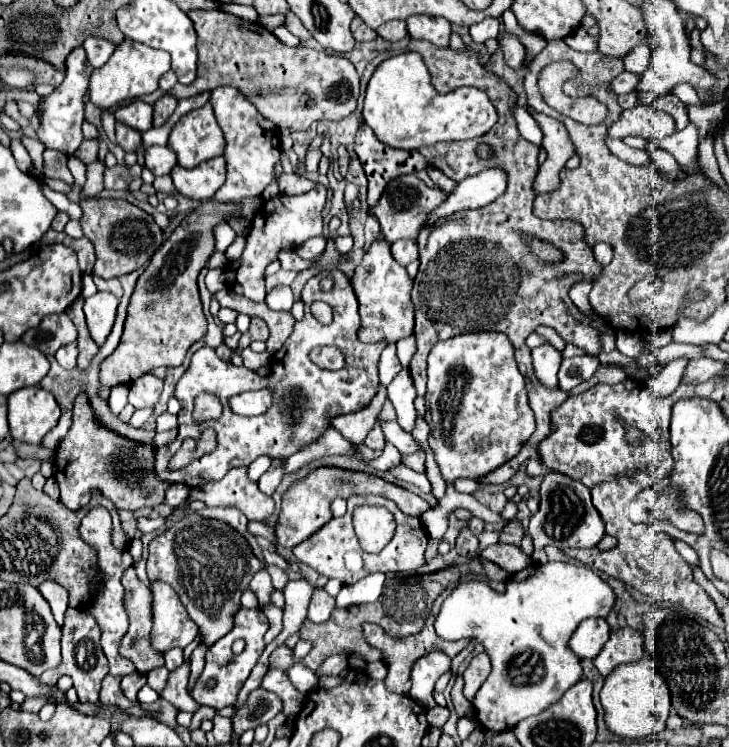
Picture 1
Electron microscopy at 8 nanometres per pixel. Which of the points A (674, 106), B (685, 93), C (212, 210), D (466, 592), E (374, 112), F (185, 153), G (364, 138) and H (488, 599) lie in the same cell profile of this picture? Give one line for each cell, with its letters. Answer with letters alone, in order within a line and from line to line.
A
B
C
D H
E
F
G

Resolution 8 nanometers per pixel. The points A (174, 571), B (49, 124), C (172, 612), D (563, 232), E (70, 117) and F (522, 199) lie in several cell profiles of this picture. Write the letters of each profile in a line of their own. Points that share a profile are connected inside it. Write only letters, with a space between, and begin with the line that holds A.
A
B E
C
D F

